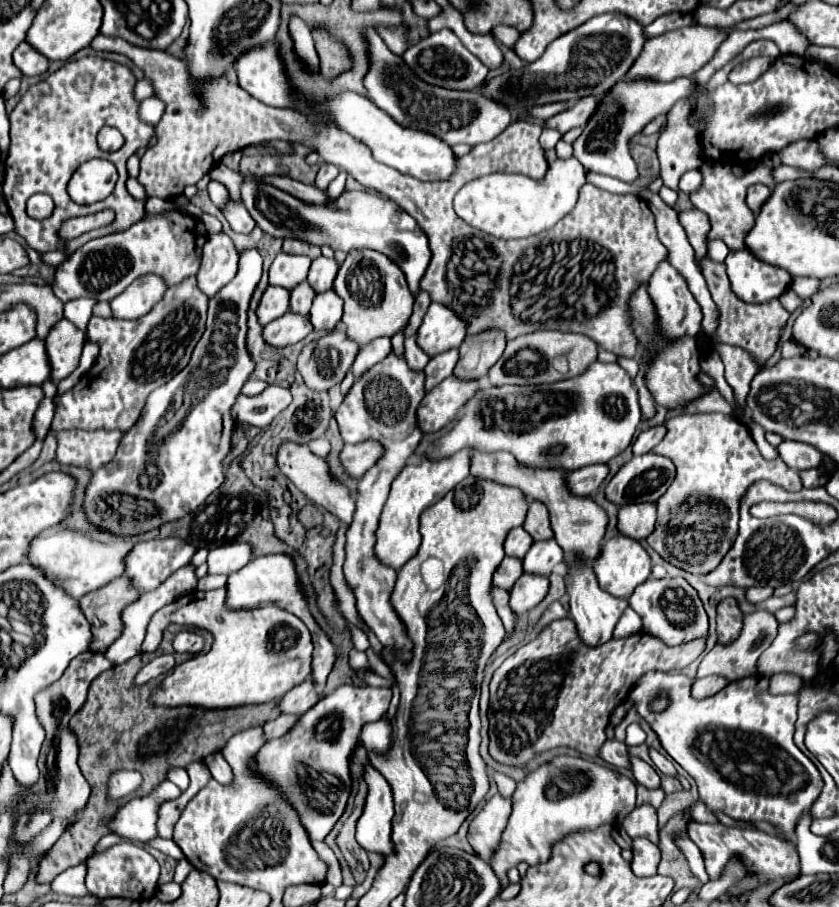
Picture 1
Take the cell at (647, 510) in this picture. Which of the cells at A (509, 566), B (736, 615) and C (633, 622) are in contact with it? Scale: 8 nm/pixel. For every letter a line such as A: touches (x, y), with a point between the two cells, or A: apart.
A: apart
B: apart
C: apart

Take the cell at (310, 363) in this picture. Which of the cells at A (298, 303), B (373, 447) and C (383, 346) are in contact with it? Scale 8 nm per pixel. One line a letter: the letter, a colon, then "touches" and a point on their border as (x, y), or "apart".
A: apart
B: apart
C: touches (355, 357)

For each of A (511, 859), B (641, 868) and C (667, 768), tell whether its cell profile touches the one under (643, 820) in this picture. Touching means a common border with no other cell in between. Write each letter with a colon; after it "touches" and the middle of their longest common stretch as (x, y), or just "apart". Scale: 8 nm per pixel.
A: touches (625, 815)
B: touches (646, 839)
C: apart

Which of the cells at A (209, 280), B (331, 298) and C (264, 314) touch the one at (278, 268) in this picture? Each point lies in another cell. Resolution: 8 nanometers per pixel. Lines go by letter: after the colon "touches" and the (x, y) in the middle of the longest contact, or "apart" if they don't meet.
A: apart
B: apart
C: touches (281, 286)

